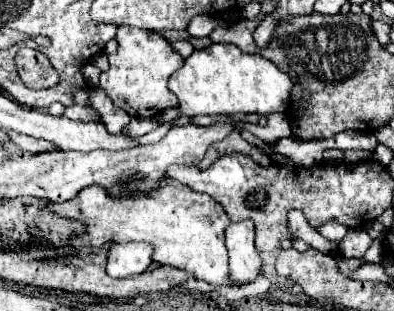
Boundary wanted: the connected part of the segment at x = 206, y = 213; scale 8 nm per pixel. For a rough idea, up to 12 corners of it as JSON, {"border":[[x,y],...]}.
{"border":[[176,179],[152,197],[98,185],[50,211],[88,227],[72,247],[146,241],[152,259],[228,281],[218,201]]}

